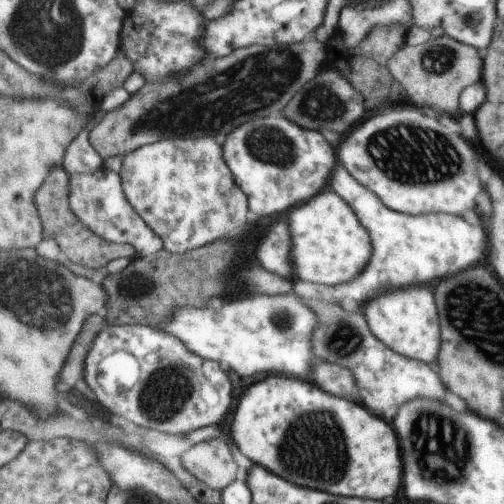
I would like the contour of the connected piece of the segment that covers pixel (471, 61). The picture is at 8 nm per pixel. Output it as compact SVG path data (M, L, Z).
M444 34L439 37L430 37L426 42L415 46L403 44L398 52L390 58L387 66L388 70L391 70L391 74L395 74L395 82L405 89L408 96L407 100L411 104L415 107L427 104L437 114L455 117L455 112L457 112L457 96L466 86L476 83L479 80L479 74L482 74L481 60L477 58L475 49Z

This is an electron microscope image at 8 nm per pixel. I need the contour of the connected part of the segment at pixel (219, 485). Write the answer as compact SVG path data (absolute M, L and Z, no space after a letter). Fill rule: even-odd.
M210 440L195 444L183 454L183 466L207 486L222 491L231 484L236 469L227 446L230 443Z

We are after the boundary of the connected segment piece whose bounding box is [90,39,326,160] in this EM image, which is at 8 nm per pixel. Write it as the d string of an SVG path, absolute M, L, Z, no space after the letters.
M319 39L304 40L295 45L253 45L237 49L229 56L217 60L205 59L182 75L175 73L164 81L146 82L141 90L129 94L130 99L126 103L118 109L105 112L94 126L90 132L91 144L99 156L107 160L115 155L123 159L142 146L168 138L213 136L222 139L246 122L283 115L294 96L326 68L325 64L326 46Z

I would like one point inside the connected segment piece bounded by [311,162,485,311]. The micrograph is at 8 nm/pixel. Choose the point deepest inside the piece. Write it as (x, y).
(405, 249)

